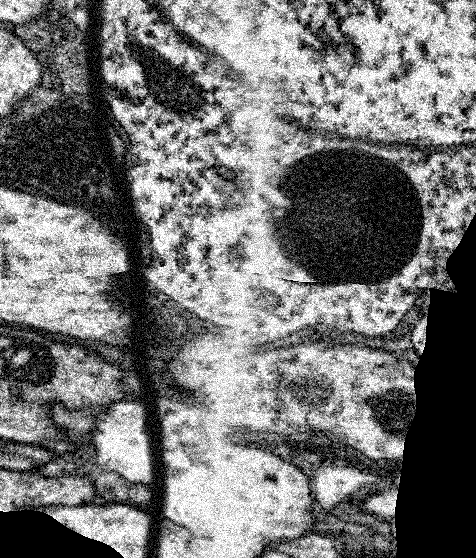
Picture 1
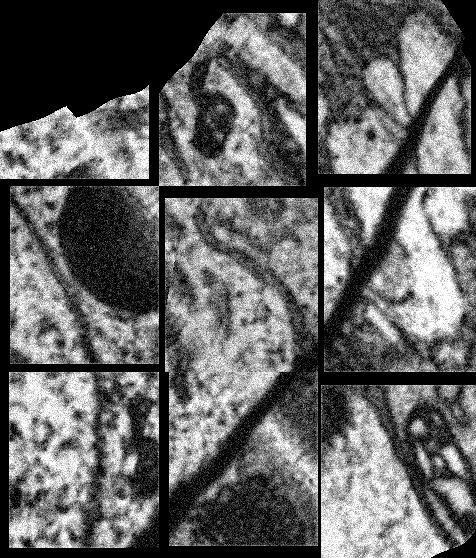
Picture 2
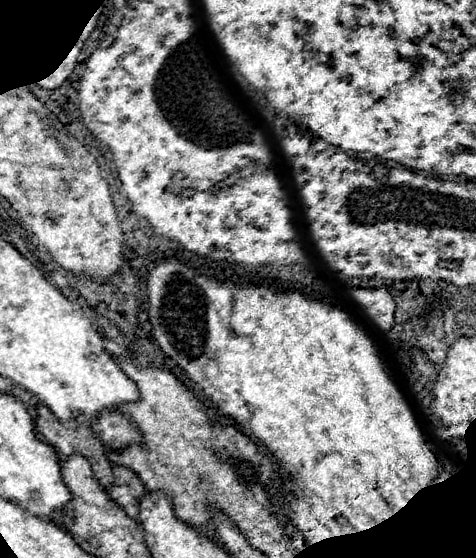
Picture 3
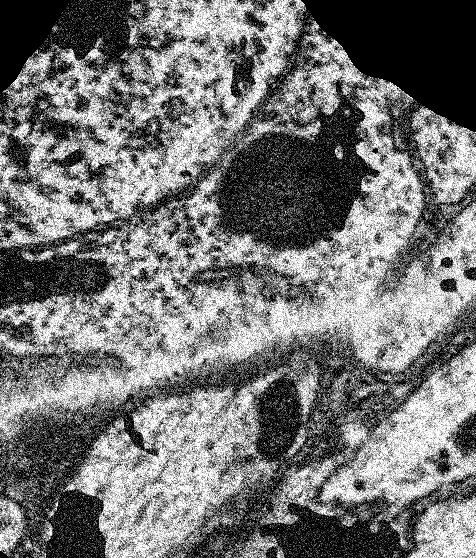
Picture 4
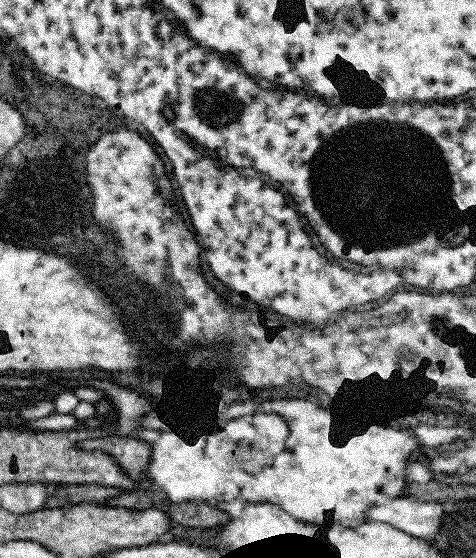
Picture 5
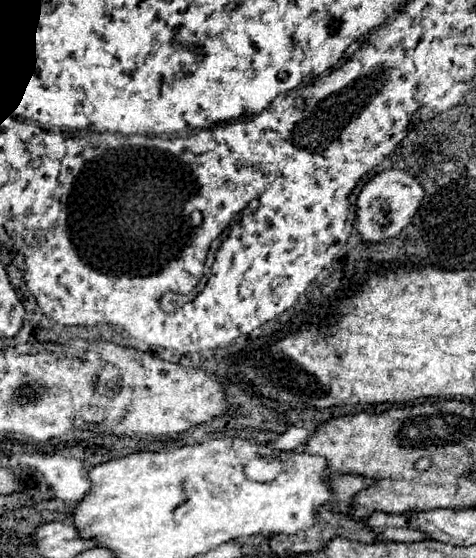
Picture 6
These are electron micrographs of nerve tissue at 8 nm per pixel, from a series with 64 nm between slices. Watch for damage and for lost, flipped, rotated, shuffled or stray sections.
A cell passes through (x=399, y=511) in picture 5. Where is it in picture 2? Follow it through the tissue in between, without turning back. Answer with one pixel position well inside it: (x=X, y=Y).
(x=382, y=77)

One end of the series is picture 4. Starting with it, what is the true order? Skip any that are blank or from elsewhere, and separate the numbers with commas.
4, 3, 6, 1, 2, 5

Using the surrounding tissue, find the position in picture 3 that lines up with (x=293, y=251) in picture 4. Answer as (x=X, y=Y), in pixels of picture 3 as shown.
(x=209, y=144)

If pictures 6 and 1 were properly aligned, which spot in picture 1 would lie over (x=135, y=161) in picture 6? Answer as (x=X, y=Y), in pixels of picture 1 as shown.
(x=357, y=169)

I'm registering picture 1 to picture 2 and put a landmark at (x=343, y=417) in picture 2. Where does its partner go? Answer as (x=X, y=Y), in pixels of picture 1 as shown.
(x=96, y=306)

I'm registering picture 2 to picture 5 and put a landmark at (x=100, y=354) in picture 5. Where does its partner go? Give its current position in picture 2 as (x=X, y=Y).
(x=379, y=456)

